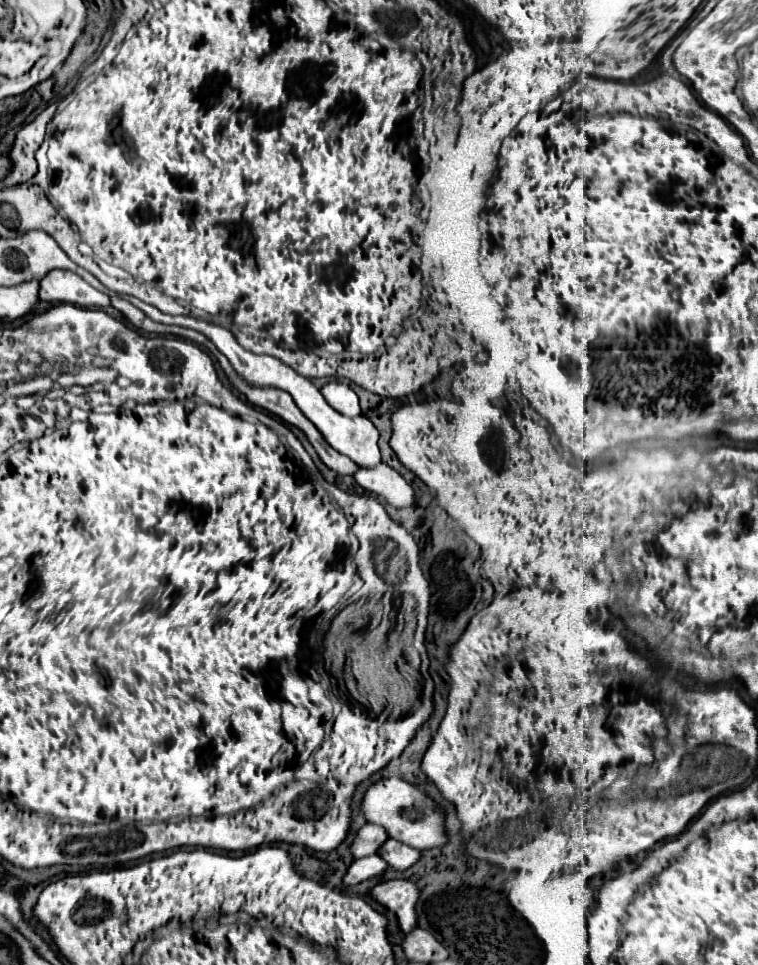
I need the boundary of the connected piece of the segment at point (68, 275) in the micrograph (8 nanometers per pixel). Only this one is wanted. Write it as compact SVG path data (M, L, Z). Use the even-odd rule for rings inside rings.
M50 270L40 280L38 290L40 300L44 302L70 302L74 306L110 306L110 298L104 292L98 292L88 282L84 282L78 274L70 270Z

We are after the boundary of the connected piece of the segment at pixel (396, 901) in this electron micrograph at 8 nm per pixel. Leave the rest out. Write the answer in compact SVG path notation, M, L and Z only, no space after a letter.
M386 880L372 888L372 898L396 914L398 926L404 934L416 928L416 898L418 888L408 880Z

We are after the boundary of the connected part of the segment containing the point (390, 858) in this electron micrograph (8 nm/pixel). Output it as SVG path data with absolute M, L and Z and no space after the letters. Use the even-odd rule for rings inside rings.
M386 840L380 848L378 848L378 856L392 868L392 870L406 870L410 868L418 858L420 858L420 850L414 850L398 840Z

